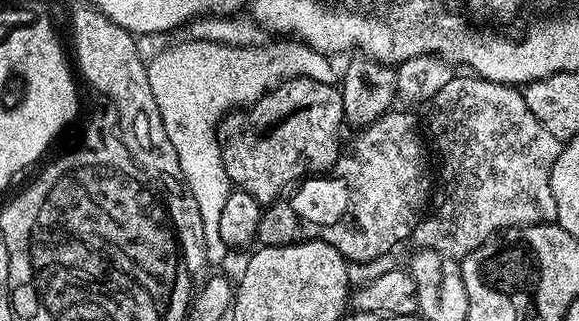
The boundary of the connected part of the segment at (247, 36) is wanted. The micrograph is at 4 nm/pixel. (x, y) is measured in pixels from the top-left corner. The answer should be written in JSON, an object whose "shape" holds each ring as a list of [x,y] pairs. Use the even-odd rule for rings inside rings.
{"shape":[[[203,16],[190,23],[190,30],[192,36],[199,42],[179,42],[167,50],[168,35],[149,32],[138,35],[135,43],[141,60],[147,63],[149,88],[153,88],[157,108],[161,108],[161,120],[165,120],[165,132],[169,132],[169,140],[173,148],[177,148],[177,160],[181,160],[181,172],[185,172],[185,180],[193,192],[193,200],[197,200],[197,208],[201,208],[201,221],[205,224],[208,263],[215,264],[229,254],[229,247],[225,244],[225,240],[221,240],[221,211],[225,208],[225,200],[233,189],[227,180],[219,151],[217,137],[219,121],[232,108],[251,105],[287,78],[312,78],[334,83],[337,70],[335,74],[335,66],[331,63],[334,61],[328,55],[317,52],[312,46],[307,46],[298,40],[271,40],[275,42],[269,43],[268,46],[251,46],[258,40],[259,34],[261,35],[261,27],[250,16]]]}

